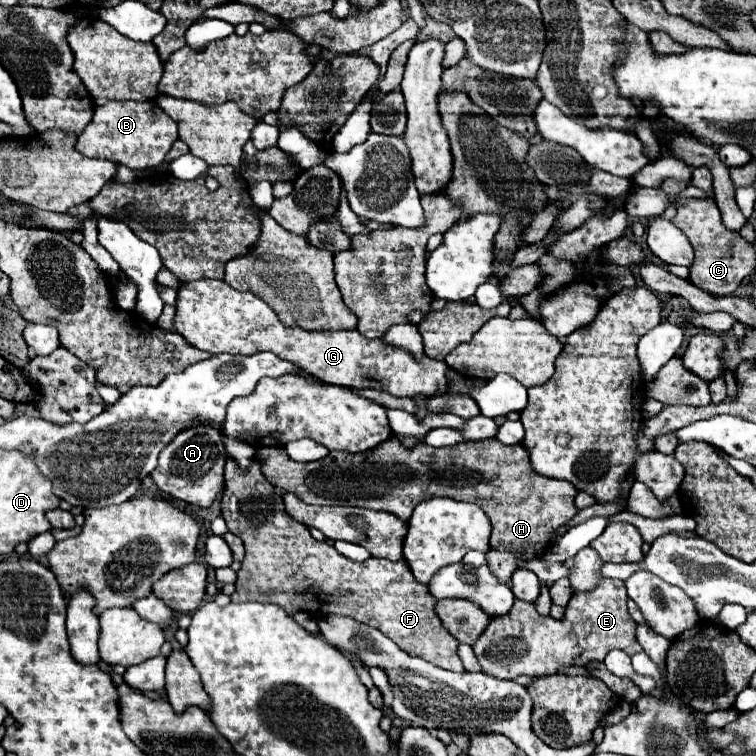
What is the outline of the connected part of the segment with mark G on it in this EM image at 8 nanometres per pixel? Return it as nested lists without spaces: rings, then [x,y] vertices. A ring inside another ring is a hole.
[[[198,279],[180,285],[174,327],[190,345],[202,351],[232,355],[272,351],[274,355],[300,365],[306,373],[324,383],[382,389],[396,397],[412,397],[418,393],[440,395],[446,391],[444,371],[448,365],[444,361],[430,357],[418,361],[408,351],[382,345],[380,339],[366,339],[358,331],[310,333],[304,329],[300,331],[300,327],[284,327],[278,315],[262,299],[252,293],[236,291],[218,279]]]

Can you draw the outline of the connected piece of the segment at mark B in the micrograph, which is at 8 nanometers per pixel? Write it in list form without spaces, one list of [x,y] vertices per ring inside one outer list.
[[[108,101],[94,109],[92,123],[76,139],[76,151],[94,159],[108,159],[130,169],[146,169],[162,163],[172,143],[178,139],[178,125],[150,101]]]

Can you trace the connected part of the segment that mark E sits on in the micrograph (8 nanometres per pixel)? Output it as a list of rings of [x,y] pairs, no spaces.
[[[606,579],[596,587],[596,591],[572,595],[570,601],[572,603],[568,603],[566,617],[560,621],[540,617],[532,603],[520,599],[516,599],[508,615],[492,617],[484,633],[472,645],[482,673],[498,679],[516,679],[520,675],[542,677],[554,675],[560,667],[584,667],[590,659],[604,661],[610,649],[620,649],[626,655],[642,651],[636,639],[638,625],[628,613],[624,581]]]

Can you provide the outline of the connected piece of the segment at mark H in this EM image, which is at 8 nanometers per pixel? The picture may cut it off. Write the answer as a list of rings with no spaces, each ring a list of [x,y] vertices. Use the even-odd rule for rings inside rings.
[[[398,439],[382,443],[386,449],[376,447],[376,461],[372,461],[368,453],[348,453],[344,465],[338,465],[334,453],[328,453],[320,461],[294,463],[284,453],[284,447],[260,447],[256,457],[262,463],[264,477],[276,489],[296,493],[308,505],[366,507],[388,511],[402,521],[408,521],[414,507],[432,497],[476,503],[490,517],[490,547],[496,551],[502,551],[504,545],[514,553],[542,555],[552,543],[552,533],[578,513],[574,507],[574,497],[578,493],[576,487],[566,481],[532,473],[532,465],[522,445],[504,445],[496,439],[484,439],[440,449],[424,443],[404,449],[396,445],[400,443]]]

